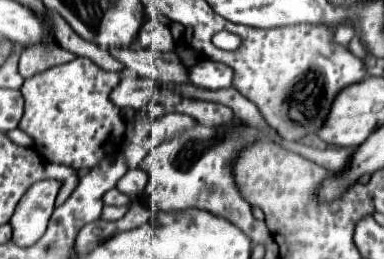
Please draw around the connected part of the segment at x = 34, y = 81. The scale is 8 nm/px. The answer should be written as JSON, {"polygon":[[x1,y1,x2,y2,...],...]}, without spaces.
{"polygon":[[75,58,67,64,25,78,21,86,25,112,19,130,33,138,33,150,47,162,71,168,93,168,125,144,127,128,121,118,121,108,109,100,109,94,119,80,121,72,107,72,89,58]]}

